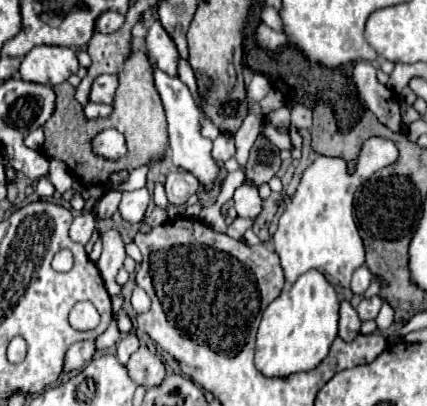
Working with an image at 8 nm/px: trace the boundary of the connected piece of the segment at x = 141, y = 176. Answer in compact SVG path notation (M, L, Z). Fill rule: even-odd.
M150 160L148 164L144 164L144 166L138 166L132 174L130 174L130 180L126 182L126 184L122 184L122 186L116 186L118 190L132 190L132 188L142 188L142 186L146 186L146 174L148 174L148 170L152 168L152 164L156 164L156 160Z

